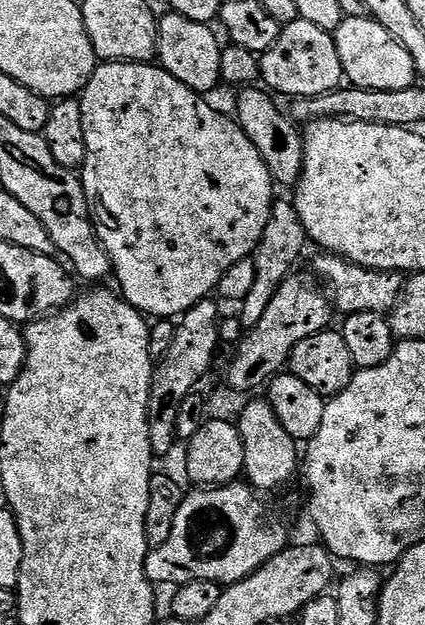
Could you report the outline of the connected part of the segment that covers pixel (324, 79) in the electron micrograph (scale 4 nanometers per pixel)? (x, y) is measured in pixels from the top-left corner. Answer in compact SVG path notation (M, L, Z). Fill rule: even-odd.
M300 18L284 25L275 46L260 53L259 59L260 79L263 84L265 80L264 87L274 93L282 92L288 98L326 96L328 92L342 87L345 80L345 71L339 62L339 50L333 41L333 33L319 30L319 26Z

